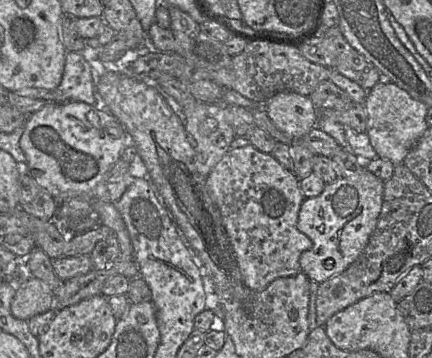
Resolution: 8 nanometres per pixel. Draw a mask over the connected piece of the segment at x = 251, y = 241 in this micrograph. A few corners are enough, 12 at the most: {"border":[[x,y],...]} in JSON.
{"border":[[251,143],[206,177],[243,283],[300,273],[299,181]]}

